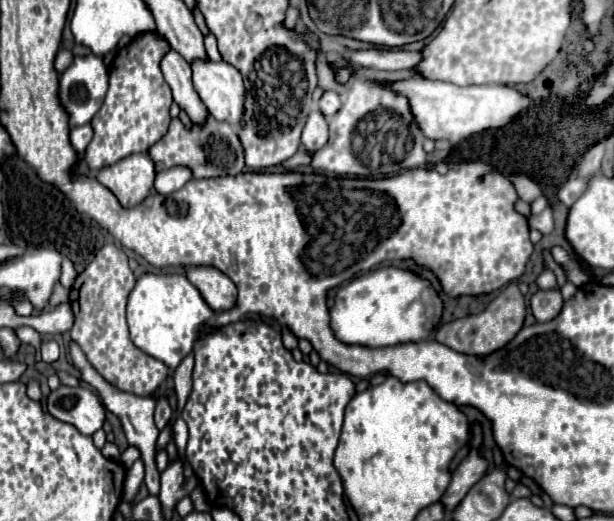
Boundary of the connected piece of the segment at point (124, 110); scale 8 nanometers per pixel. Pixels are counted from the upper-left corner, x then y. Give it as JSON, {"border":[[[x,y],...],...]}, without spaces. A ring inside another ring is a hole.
{"border":[[[156,31],[134,37],[118,51],[110,67],[110,87],[100,111],[92,119],[94,139],[86,149],[86,163],[92,171],[114,165],[116,161],[146,151],[168,131],[172,91],[162,77],[160,61],[170,45]]]}

